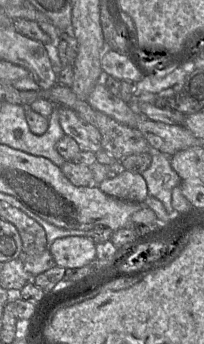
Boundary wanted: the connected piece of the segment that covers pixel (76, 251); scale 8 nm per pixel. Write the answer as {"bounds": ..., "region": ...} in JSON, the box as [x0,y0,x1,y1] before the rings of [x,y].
{"bounds":[48,236,96,268],"region":[[[67,236],[56,239],[48,250],[57,266],[79,268],[96,258],[96,244],[88,237]]]}

